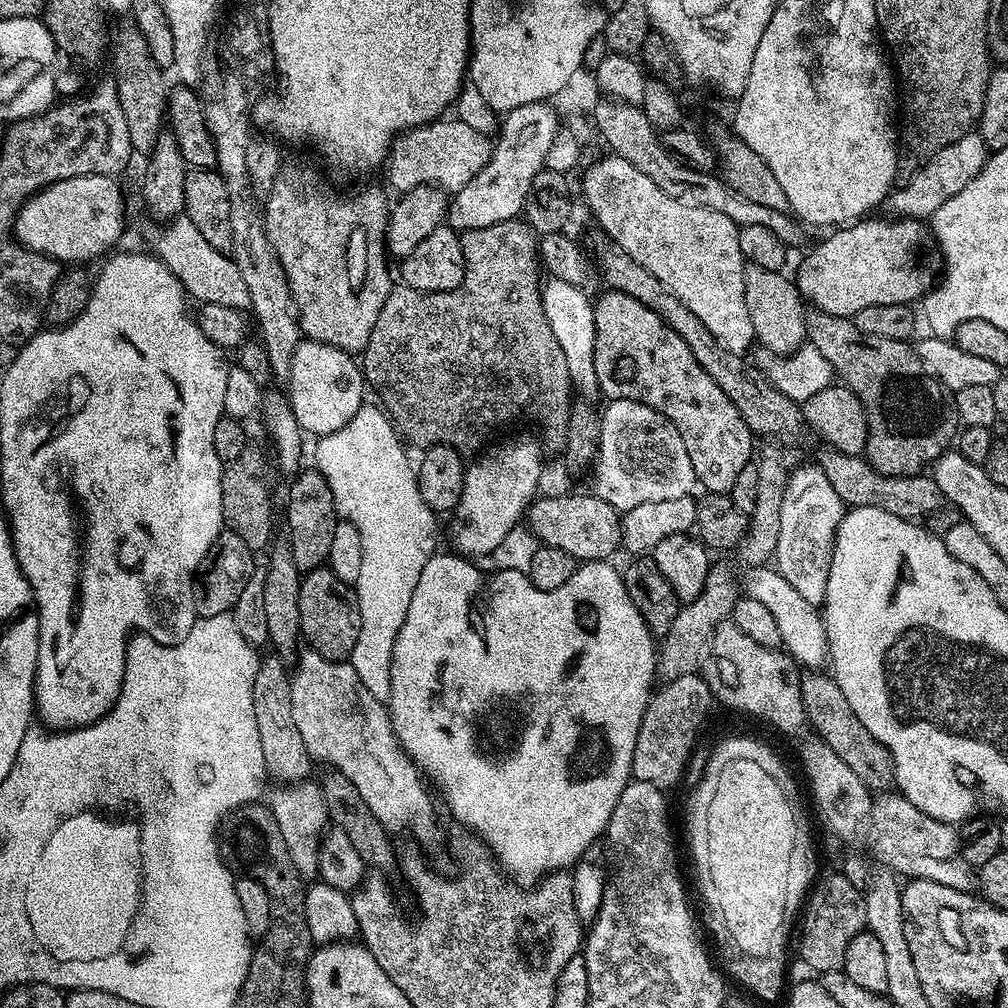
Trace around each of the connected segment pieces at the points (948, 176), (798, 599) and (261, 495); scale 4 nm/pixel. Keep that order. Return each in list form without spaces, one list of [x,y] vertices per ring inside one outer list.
[[[979,134],[958,138],[958,142],[931,153],[925,159],[928,161],[904,185],[901,183],[889,195],[886,201],[887,207],[892,207],[897,217],[927,221],[946,202],[950,202],[950,198],[954,198],[954,194],[958,194],[958,190],[962,190],[966,182],[970,182],[984,169],[989,155],[990,150],[984,145],[984,140]]]
[[[749,567],[746,572],[744,582],[742,578],[743,595],[754,598],[754,602],[762,602],[762,606],[770,610],[782,634],[783,651],[805,669],[823,669],[829,663],[828,635],[824,629],[824,617],[817,605],[806,602],[806,598],[802,598],[802,594],[798,594],[798,590],[794,590],[794,586],[790,586],[790,582],[786,582],[775,567]]]
[[[256,442],[245,443],[242,454],[238,454],[238,458],[227,461],[223,465],[222,514],[227,531],[238,534],[238,538],[242,538],[242,542],[246,542],[248,548],[259,550],[259,548],[264,547],[267,549],[273,537],[271,538],[272,524],[268,521],[268,482],[264,478],[264,454],[258,445],[252,443]]]

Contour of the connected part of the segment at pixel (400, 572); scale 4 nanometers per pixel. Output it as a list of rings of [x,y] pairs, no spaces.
[[[361,406],[346,426],[315,441],[314,468],[326,478],[337,513],[353,524],[360,535],[362,566],[354,587],[362,614],[362,630],[358,642],[354,642],[350,662],[358,670],[362,686],[374,698],[387,701],[392,689],[390,662],[394,642],[398,630],[402,630],[402,622],[406,622],[406,610],[410,610],[410,598],[414,598],[414,586],[418,586],[422,566],[437,551],[438,516],[422,502],[416,468],[404,453],[405,445],[395,423],[383,407],[368,407]]]

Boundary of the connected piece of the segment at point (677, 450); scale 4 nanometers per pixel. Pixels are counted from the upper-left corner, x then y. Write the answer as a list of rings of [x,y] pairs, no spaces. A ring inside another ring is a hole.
[[[608,400],[600,417],[600,445],[596,447],[595,495],[614,506],[620,514],[637,508],[642,502],[667,502],[669,498],[689,495],[696,484],[694,466],[690,466],[690,454],[682,442],[682,434],[662,414],[639,400]]]

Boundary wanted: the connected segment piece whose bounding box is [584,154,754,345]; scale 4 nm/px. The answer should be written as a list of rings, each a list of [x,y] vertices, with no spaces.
[[[613,154],[606,155],[605,160],[592,164],[584,176],[584,200],[590,211],[596,215],[599,231],[605,232],[615,244],[622,246],[634,262],[642,262],[654,278],[658,278],[677,295],[714,334],[714,338],[725,342],[741,340],[744,344],[752,344],[754,326],[750,322],[750,314],[746,311],[746,286],[744,285],[744,269],[746,261],[738,246],[740,228],[726,214],[718,214],[718,210],[705,208],[699,202],[676,200],[664,194],[640,170],[636,170],[630,162]]]

